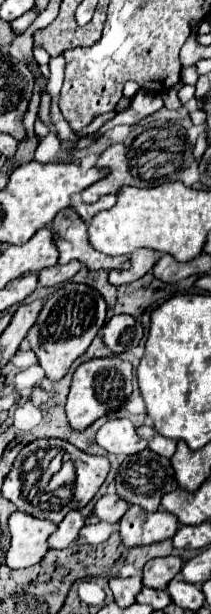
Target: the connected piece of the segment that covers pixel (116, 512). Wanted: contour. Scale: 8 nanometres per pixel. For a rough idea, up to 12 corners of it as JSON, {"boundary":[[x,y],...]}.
{"boundary":[[118,495],[98,499],[94,515],[118,523],[130,505]]}

